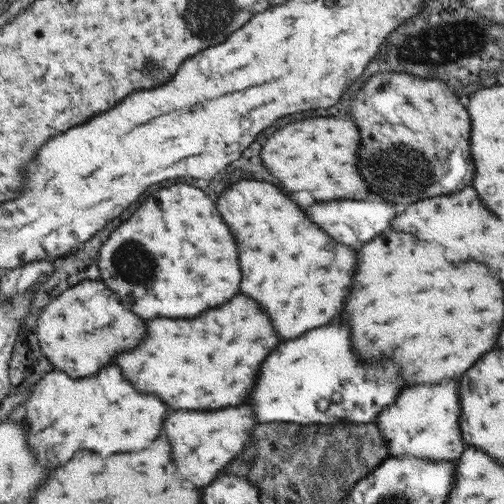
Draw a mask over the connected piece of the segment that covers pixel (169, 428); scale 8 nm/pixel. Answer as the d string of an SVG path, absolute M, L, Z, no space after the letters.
M238 406L238 408L226 408L226 410L216 410L216 412L188 412L188 410L178 410L166 418L166 436L174 444L174 464L178 468L178 474L186 480L196 482L198 486L208 486L224 468L241 456L250 442L252 428L256 426L257 417L252 408L248 406Z

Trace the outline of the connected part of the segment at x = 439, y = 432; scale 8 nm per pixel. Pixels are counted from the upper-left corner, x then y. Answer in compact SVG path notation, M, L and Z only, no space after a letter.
M454 380L446 384L419 384L400 392L395 404L384 408L376 422L389 447L389 458L460 459L470 448L462 439L460 408L461 386Z

